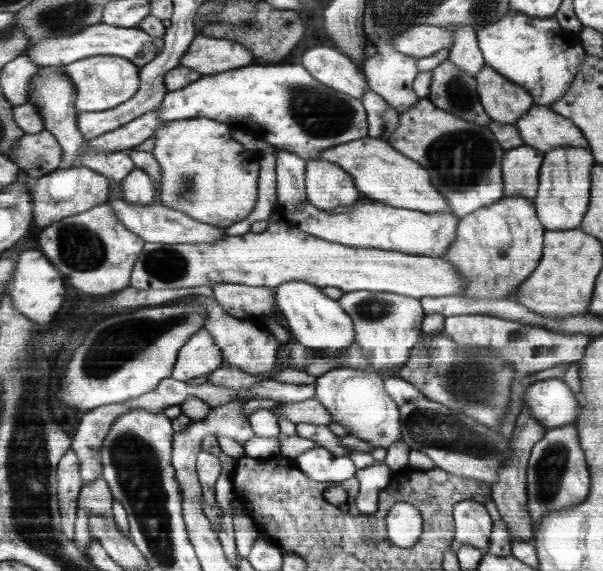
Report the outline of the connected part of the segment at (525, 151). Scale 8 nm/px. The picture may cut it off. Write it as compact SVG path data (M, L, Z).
M525 144L505 152L504 197L524 196L534 202L543 160L543 151Z

